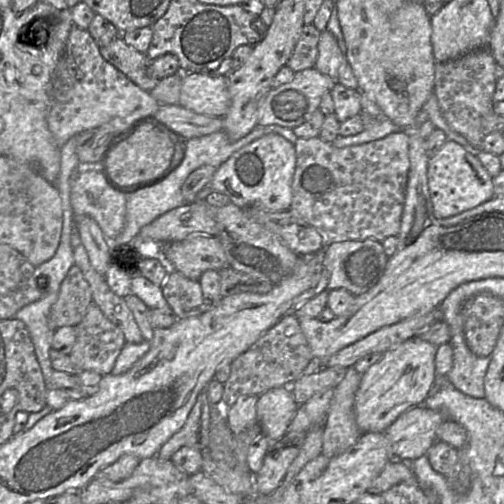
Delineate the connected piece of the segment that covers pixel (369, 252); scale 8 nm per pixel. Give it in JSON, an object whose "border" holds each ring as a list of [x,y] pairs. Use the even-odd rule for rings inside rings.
{"border":[[[374,239],[328,242],[323,251],[323,267],[330,274],[326,290],[343,288],[353,296],[361,295],[375,286],[388,262],[381,242]]]}

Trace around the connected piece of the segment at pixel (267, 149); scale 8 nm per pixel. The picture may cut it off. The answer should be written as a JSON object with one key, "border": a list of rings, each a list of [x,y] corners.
{"border":[[[270,133],[254,140],[222,163],[209,184],[243,209],[259,205],[269,212],[288,211],[292,202],[292,181],[296,166],[295,144],[283,136]]]}

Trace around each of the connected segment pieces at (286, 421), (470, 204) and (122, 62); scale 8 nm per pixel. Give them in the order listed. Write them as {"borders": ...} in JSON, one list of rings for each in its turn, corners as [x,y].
{"borders":[[[[284,386],[260,394],[256,412],[262,434],[271,442],[281,439],[286,434],[297,407],[292,393]]],[[[446,140],[429,158],[427,182],[436,219],[445,219],[479,206],[494,197],[492,177],[477,157],[460,144]]],[[[120,35],[108,45],[100,47],[100,53],[107,62],[145,91],[150,92],[160,80],[151,75],[152,60],[146,53],[128,45]]]]}

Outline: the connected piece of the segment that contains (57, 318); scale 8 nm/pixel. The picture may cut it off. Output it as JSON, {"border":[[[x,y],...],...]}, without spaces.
{"border":[[[74,264],[62,281],[58,299],[51,307],[49,326],[52,329],[75,327],[85,317],[92,303],[90,286],[81,269]]]}

